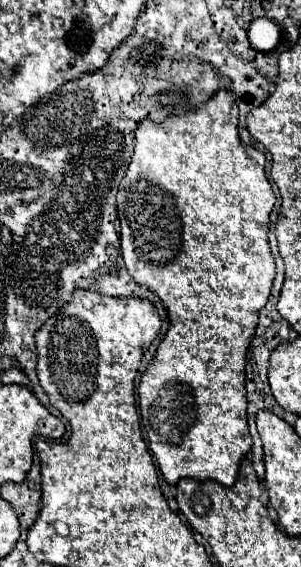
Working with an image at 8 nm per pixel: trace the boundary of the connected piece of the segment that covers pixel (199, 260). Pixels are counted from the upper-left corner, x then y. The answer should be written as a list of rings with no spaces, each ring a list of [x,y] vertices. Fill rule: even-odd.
[[[228,89],[216,91],[208,101],[204,101],[200,107],[186,111],[184,115],[172,115],[160,123],[154,123],[150,119],[140,121],[140,127],[134,133],[134,153],[132,161],[128,165],[126,175],[122,177],[120,189],[118,189],[118,219],[122,225],[120,231],[120,241],[122,241],[122,257],[126,263],[126,269],[130,275],[138,281],[138,285],[144,285],[152,289],[164,303],[170,319],[170,329],[166,331],[164,339],[160,341],[150,365],[142,373],[140,387],[138,387],[138,407],[142,415],[142,423],[148,433],[148,447],[156,455],[158,467],[168,483],[178,483],[182,477],[194,477],[194,479],[214,479],[224,487],[230,487],[236,477],[240,463],[246,453],[252,449],[252,437],[248,433],[248,423],[246,423],[246,389],[244,389],[244,359],[246,359],[246,349],[256,333],[256,317],[258,311],[266,305],[276,273],[274,257],[270,253],[268,245],[268,223],[270,223],[270,213],[276,203],[272,185],[266,179],[264,165],[266,157],[262,151],[258,151],[252,145],[244,145],[238,135],[238,107],[234,103],[234,95]]]

